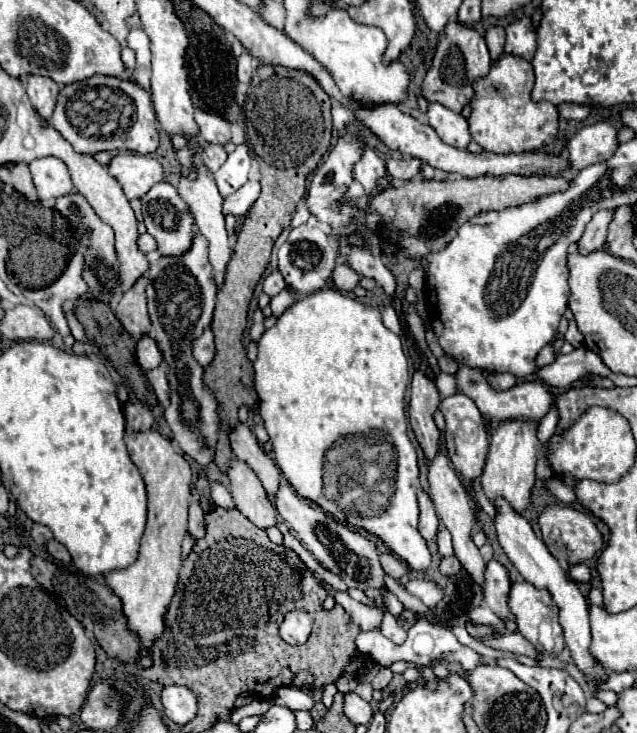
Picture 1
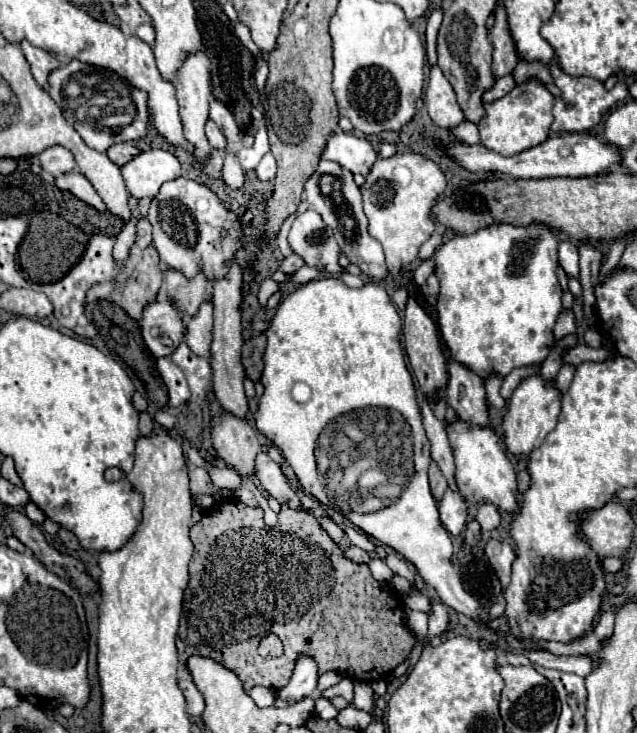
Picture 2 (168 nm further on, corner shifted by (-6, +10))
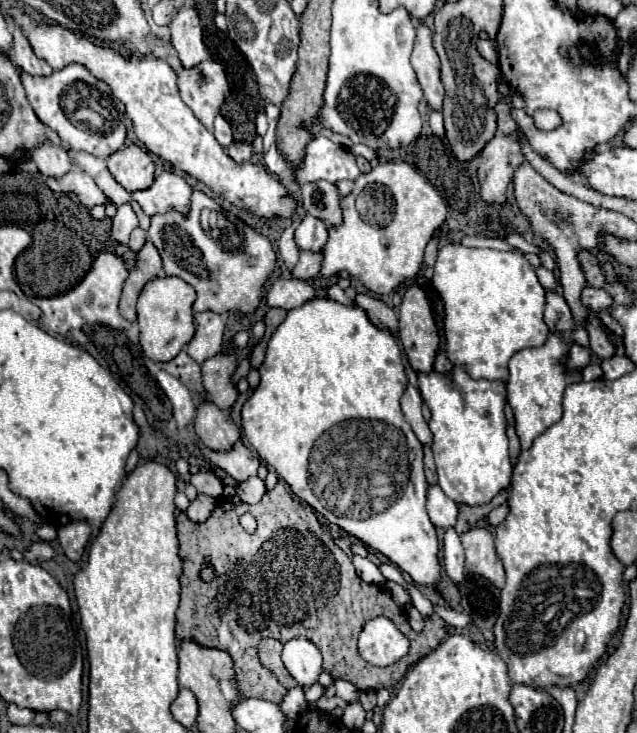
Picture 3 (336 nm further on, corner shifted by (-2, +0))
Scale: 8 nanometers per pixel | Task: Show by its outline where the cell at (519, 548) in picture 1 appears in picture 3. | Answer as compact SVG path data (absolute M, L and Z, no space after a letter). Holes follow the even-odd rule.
M454 367L446 377L440 373L418 375L420 393L432 411L428 423L434 433L434 459L438 485L454 501L462 505L486 505L502 489L510 487L512 463L506 437L506 385L502 381L474 381L464 369Z

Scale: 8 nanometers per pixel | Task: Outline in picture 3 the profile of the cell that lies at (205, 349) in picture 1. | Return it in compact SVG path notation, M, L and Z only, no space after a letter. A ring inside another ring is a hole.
M204 311L204 313L194 313L194 323L196 323L196 333L192 341L186 345L186 353L202 365L208 357L214 357L216 353L222 351L224 343L224 319L218 313Z

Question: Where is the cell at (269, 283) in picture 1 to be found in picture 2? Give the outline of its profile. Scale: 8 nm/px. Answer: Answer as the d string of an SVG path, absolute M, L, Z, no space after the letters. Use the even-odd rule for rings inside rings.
M292 253L290 257L286 257L286 259L282 261L282 265L280 265L280 269L282 269L286 275L292 275L292 273L298 271L300 267L304 267L304 259L302 259L300 255L296 255L296 253Z

